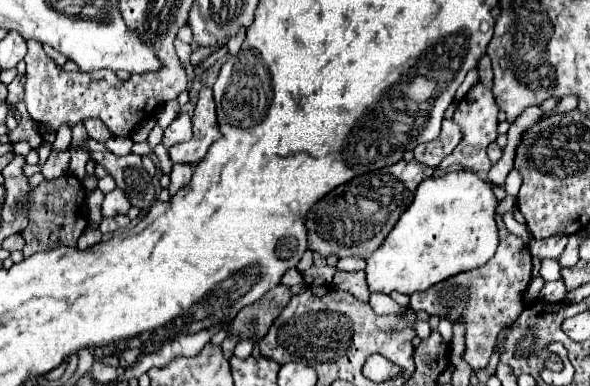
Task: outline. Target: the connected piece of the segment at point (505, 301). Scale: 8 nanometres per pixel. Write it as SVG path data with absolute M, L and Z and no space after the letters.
M498 220L500 244L494 258L490 258L484 266L456 274L454 278L446 278L446 282L438 282L438 286L430 286L430 290L418 292L410 296L410 306L414 310L426 310L430 316L446 318L452 324L462 324L466 332L466 352L464 360L472 370L486 368L498 332L504 322L516 320L516 316L524 310L524 292L530 284L532 272L532 256L528 246L514 234L510 234L502 220Z

